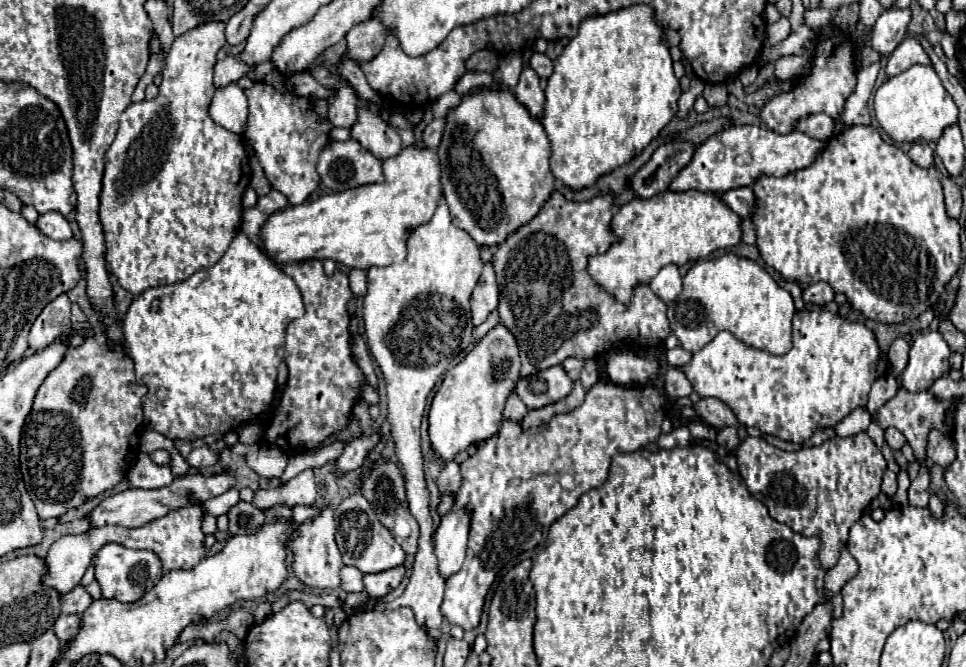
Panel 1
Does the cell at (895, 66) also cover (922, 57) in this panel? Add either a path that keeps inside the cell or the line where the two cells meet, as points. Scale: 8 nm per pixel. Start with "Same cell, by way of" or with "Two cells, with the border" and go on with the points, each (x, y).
Same cell, by way of (906, 53)

